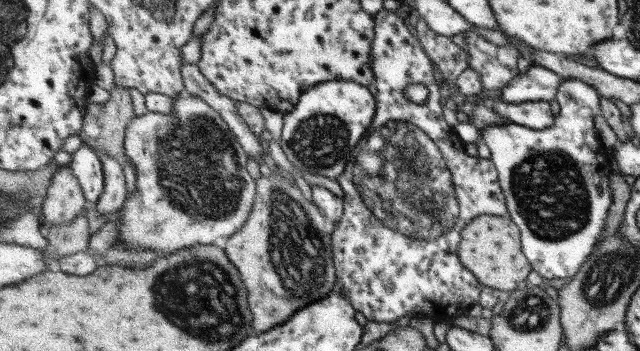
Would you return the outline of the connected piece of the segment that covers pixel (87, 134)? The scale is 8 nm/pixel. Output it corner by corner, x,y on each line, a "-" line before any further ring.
114,85
112,99
100,106
85,110
85,120
78,134
85,144
98,152
106,152
124,164
128,160
125,151
127,128
136,117
132,98
124,86

